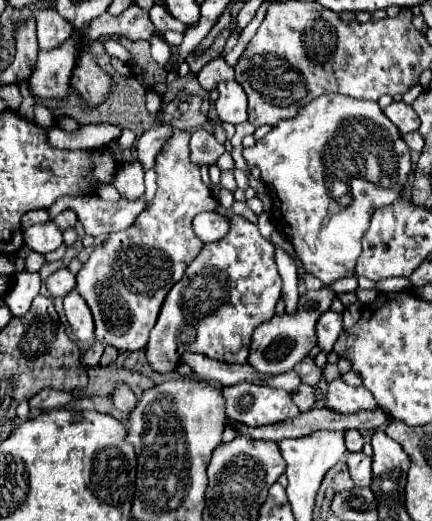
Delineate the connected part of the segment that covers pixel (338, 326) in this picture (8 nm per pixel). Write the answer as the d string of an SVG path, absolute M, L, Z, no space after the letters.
M328 311L318 321L318 347L324 353L332 353L332 347L342 333L342 313Z

